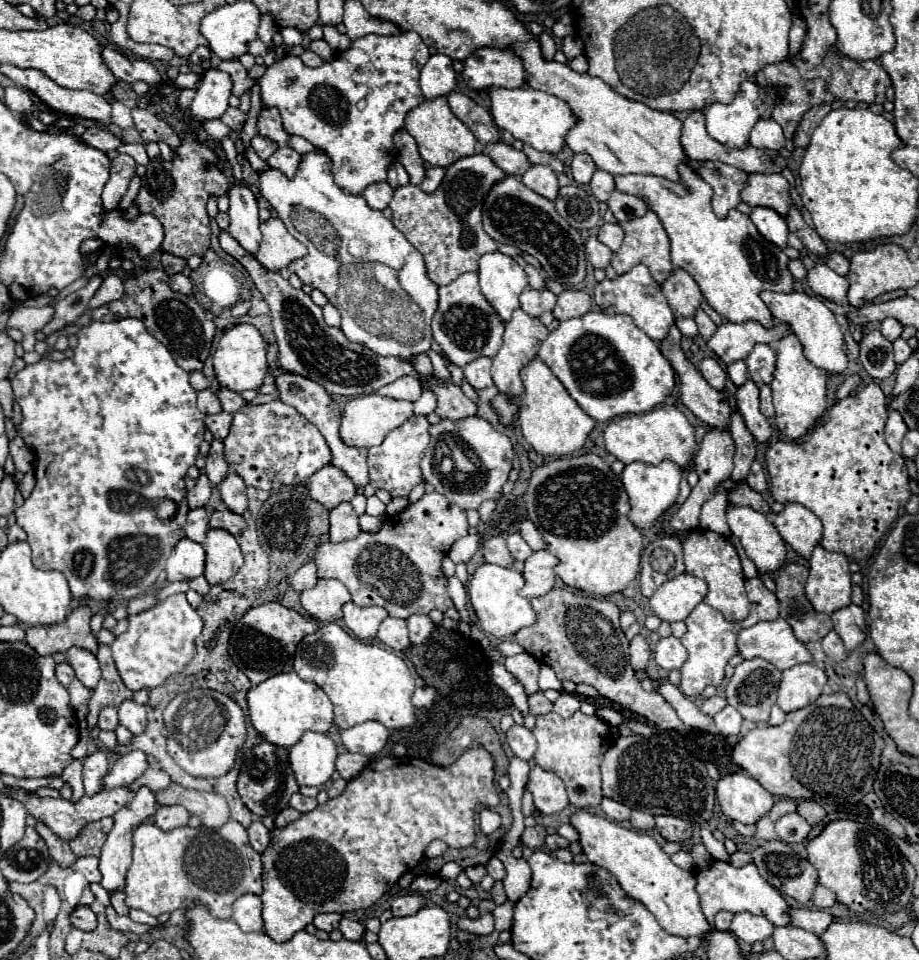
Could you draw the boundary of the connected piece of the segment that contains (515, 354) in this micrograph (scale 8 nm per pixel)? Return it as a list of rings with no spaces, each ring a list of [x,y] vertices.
[[[516,309],[512,319],[506,323],[506,331],[504,331],[504,345],[500,347],[500,351],[492,357],[492,379],[494,385],[508,395],[520,395],[522,393],[522,381],[520,381],[520,369],[538,355],[540,343],[548,337],[548,329],[544,327],[544,323],[538,317],[528,317],[522,309]]]

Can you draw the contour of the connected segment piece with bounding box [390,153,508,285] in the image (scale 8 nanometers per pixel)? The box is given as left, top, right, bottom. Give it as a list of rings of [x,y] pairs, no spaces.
[[[474,153],[446,167],[446,177],[434,193],[424,193],[412,183],[394,191],[392,223],[422,253],[428,277],[436,285],[448,285],[466,271],[478,271],[478,259],[498,249],[496,241],[482,229],[482,205],[492,185],[504,177],[508,175],[488,155]]]

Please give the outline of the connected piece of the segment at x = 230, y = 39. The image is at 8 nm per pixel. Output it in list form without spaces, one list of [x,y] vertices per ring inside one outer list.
[[[236,1],[214,9],[202,19],[202,35],[210,43],[210,51],[220,59],[234,59],[248,51],[248,43],[256,39],[260,11],[252,1]]]

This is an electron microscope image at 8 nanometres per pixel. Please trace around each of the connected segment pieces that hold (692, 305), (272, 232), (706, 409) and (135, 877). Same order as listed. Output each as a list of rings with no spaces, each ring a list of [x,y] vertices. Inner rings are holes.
[[[678,267],[670,273],[670,277],[666,277],[666,281],[662,283],[662,291],[676,317],[694,317],[696,309],[702,303],[702,293],[696,281]]]
[[[270,217],[266,223],[260,225],[260,231],[262,231],[262,241],[254,257],[266,269],[280,271],[288,267],[290,261],[306,255],[306,247],[288,233],[280,217]]]
[[[672,325],[668,337],[664,341],[660,341],[660,353],[664,353],[664,357],[670,361],[672,369],[678,373],[680,377],[680,393],[682,393],[682,403],[704,423],[708,423],[710,427],[714,429],[726,429],[728,423],[730,423],[730,405],[728,405],[728,399],[722,391],[716,391],[712,389],[706,379],[700,375],[700,371],[690,363],[690,359],[684,355],[682,347],[680,347],[680,339],[682,339],[682,333],[678,331],[676,325]]]
[[[228,821],[220,829],[208,829],[204,825],[192,829],[192,827],[176,827],[172,831],[162,831],[160,827],[152,823],[142,823],[134,831],[134,853],[132,853],[132,865],[126,873],[126,905],[146,911],[154,917],[160,913],[172,913],[176,909],[186,907],[190,901],[200,899],[206,903],[212,915],[230,919],[232,903],[244,895],[244,893],[262,893],[262,859],[260,853],[252,849],[248,843],[248,833],[238,821]]]

